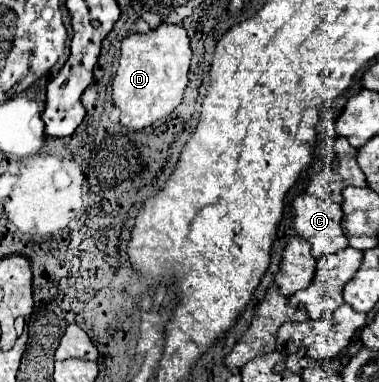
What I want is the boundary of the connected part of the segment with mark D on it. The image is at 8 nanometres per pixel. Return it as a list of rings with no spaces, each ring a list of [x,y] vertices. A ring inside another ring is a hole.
[[[160,24],[146,34],[130,34],[122,40],[120,66],[112,84],[114,104],[120,108],[120,124],[140,130],[168,116],[180,102],[188,84],[190,38],[180,24]]]

